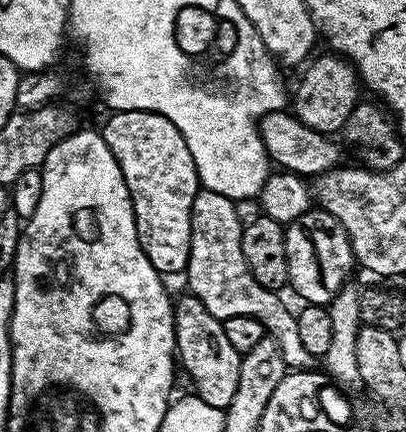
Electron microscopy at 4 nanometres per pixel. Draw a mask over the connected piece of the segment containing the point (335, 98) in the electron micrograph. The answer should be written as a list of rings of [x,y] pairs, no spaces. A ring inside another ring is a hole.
[[[333,52],[325,53],[318,59],[315,57],[301,71],[303,74],[302,79],[298,82],[298,91],[295,94],[293,91],[292,94],[292,113],[299,122],[303,122],[317,134],[334,136],[341,131],[352,108],[360,101],[360,95],[358,95],[360,79],[357,70],[354,69],[354,63],[349,58],[343,58],[341,54]]]

